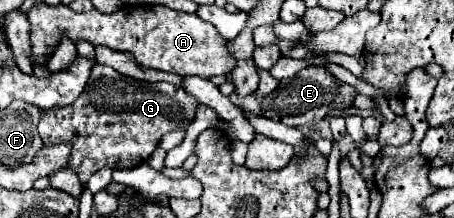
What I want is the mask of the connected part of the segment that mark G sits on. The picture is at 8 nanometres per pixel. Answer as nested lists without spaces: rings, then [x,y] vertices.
[[[97,63],[91,67],[89,81],[73,105],[43,111],[39,135],[45,145],[73,141],[69,167],[87,183],[101,167],[129,169],[145,163],[165,133],[187,129],[199,105],[201,103],[181,87],[135,81]]]

